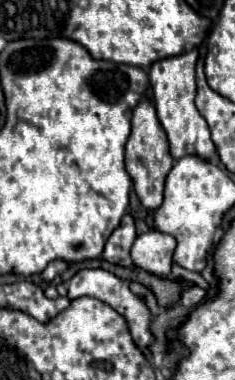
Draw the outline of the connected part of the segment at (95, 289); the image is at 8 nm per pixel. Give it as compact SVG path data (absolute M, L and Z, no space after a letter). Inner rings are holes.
M91 268L79 270L79 272L71 278L71 282L69 282L69 294L67 294L67 296L69 296L71 300L75 300L75 298L79 298L79 296L93 296L93 298L99 298L99 300L107 302L111 308L115 308L119 314L125 316L125 320L129 322L131 336L133 336L135 344L137 344L141 350L147 348L147 346L153 342L153 338L155 338L153 332L151 332L153 316L151 316L151 312L149 312L149 308L147 308L147 304L145 304L145 298L133 294L133 292L129 290L129 286L123 284L123 280L117 278L115 274L111 274L111 272L107 272L107 270L101 270L101 268L95 268L95 270L91 270Z

